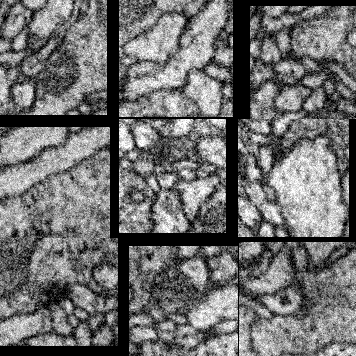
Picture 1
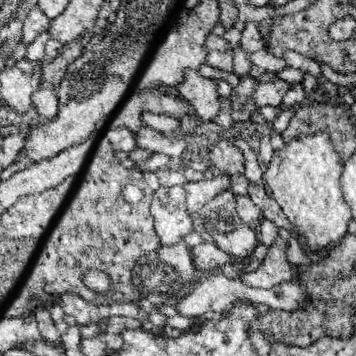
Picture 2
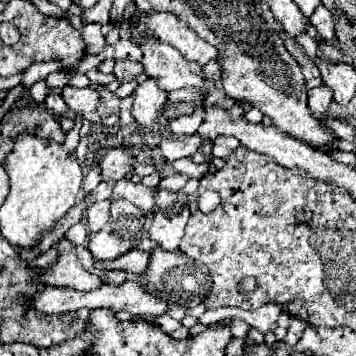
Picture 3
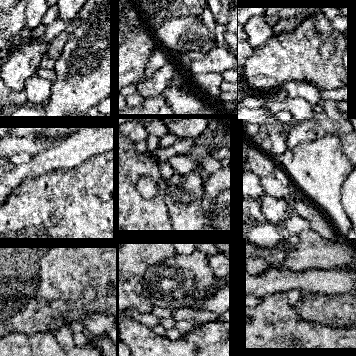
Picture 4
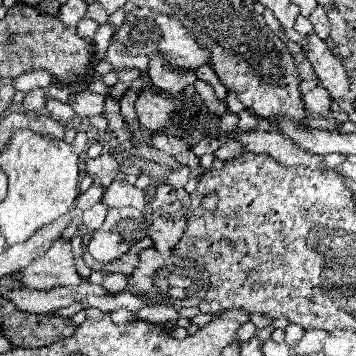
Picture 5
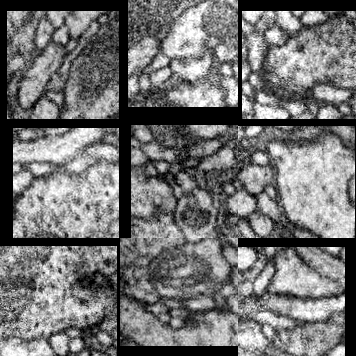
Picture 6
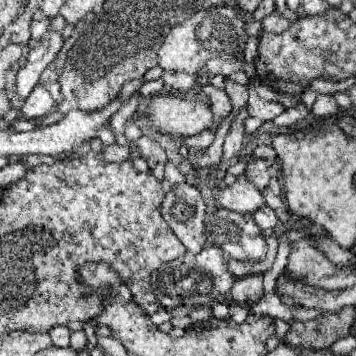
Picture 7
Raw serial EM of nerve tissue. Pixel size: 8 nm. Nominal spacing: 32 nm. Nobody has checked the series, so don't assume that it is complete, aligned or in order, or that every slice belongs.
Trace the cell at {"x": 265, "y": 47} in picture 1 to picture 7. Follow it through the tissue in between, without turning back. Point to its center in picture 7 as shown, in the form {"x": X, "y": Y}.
{"x": 274, "y": 24}

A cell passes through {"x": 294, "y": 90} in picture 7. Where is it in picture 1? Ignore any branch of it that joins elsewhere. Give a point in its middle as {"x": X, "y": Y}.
{"x": 324, "y": 39}

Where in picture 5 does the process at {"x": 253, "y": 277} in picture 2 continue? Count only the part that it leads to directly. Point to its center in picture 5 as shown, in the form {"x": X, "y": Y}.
{"x": 56, "y": 269}

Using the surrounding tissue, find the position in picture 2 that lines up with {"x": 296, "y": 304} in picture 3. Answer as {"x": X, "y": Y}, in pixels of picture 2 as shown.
{"x": 44, "y": 297}

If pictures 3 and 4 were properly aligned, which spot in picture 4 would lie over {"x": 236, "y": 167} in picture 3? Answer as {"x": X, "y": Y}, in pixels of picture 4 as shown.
{"x": 123, "y": 150}

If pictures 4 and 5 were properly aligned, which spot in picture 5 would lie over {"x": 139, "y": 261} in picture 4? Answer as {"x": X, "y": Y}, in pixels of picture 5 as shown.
{"x": 214, "y": 260}

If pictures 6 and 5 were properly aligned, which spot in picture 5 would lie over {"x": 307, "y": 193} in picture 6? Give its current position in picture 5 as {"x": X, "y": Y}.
{"x": 46, "y": 186}

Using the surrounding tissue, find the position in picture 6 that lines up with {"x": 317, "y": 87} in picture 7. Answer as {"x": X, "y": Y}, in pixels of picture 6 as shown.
{"x": 321, "y": 97}

